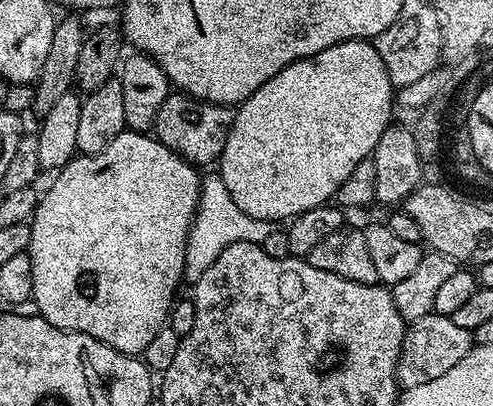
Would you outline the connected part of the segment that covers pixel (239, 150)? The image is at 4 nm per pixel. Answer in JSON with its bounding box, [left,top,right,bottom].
[218,40,394,223]

